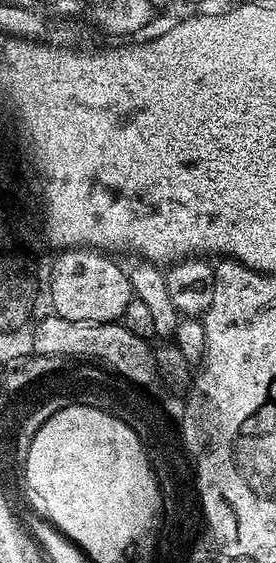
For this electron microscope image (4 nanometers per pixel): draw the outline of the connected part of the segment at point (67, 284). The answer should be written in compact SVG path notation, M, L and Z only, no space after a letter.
M82 246L66 248L56 253L57 261L53 264L53 304L56 315L66 316L81 322L112 324L120 321L125 315L127 306L135 298L133 282L127 268L124 268L108 251L97 247Z

